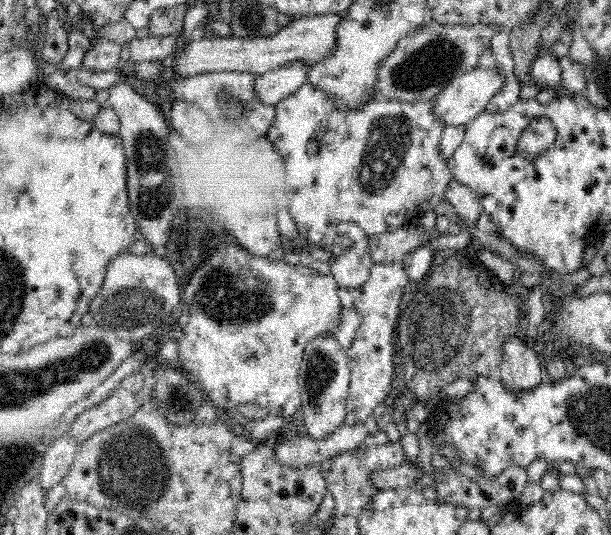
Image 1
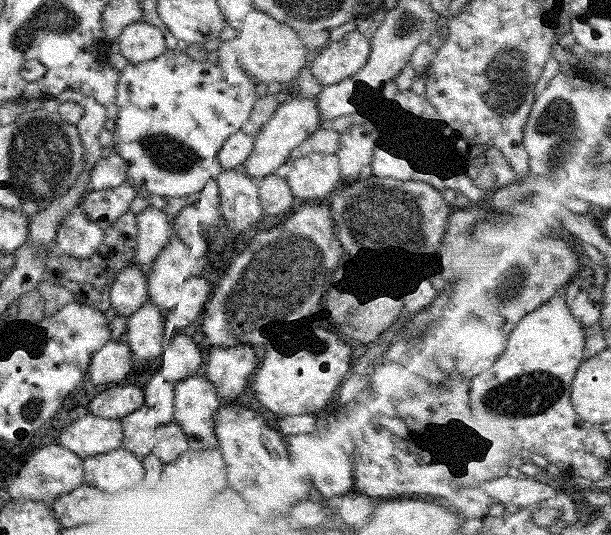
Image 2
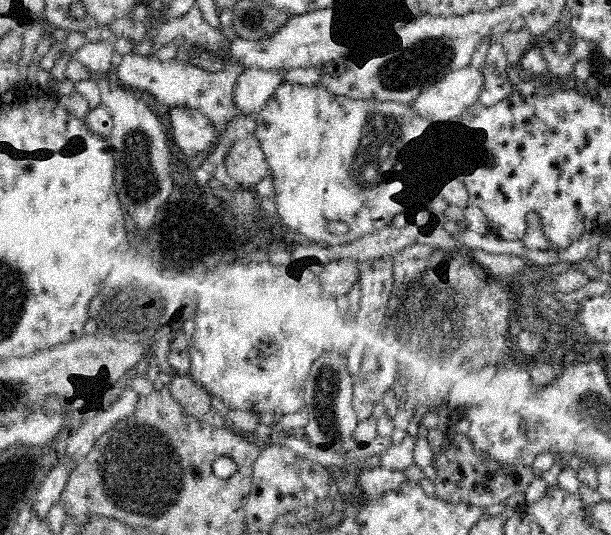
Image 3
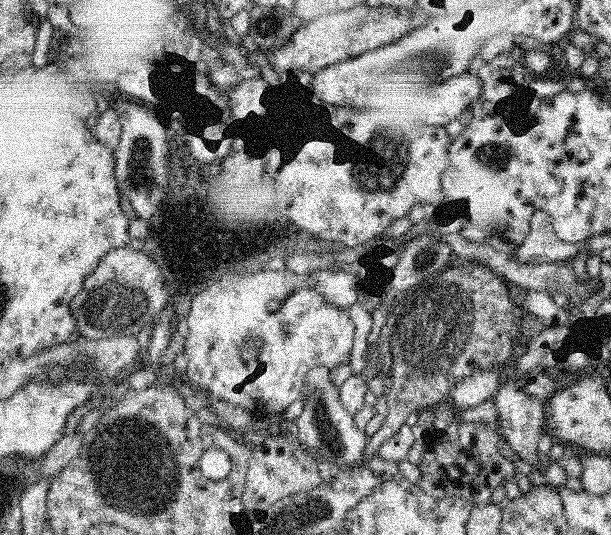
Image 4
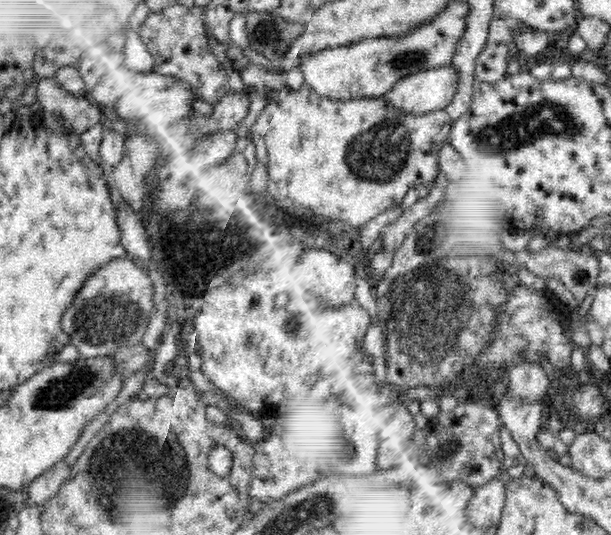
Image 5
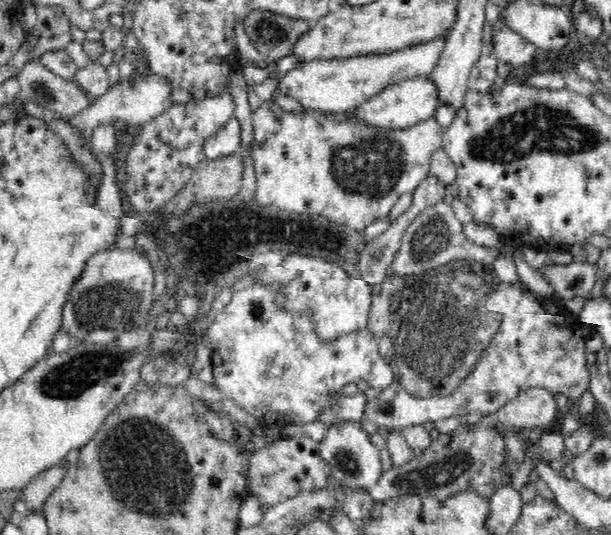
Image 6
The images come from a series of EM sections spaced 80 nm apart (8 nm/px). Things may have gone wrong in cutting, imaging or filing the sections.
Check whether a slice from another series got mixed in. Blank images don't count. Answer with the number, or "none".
2

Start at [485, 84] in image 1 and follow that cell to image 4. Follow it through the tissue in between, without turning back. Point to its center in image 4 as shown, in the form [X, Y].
[441, 103]

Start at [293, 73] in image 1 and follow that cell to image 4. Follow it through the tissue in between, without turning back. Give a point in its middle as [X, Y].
[249, 100]

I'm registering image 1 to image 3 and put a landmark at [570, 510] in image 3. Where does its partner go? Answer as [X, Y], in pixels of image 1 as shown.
[563, 507]

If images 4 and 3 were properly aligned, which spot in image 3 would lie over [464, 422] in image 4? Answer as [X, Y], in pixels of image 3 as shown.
[472, 425]

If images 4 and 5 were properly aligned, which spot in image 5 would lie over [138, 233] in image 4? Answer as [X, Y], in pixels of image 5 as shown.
[139, 247]

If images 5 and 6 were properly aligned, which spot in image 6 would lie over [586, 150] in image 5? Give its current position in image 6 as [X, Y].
[577, 162]

